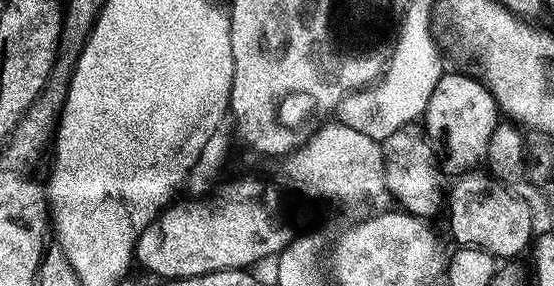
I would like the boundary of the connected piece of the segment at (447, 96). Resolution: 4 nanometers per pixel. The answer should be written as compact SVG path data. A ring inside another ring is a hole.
M465 74L441 75L426 106L423 126L428 137L449 157L449 166L456 172L473 172L480 162L489 157L489 148L493 145L493 133L499 121L497 101L484 82Z

